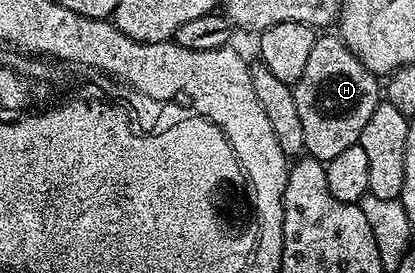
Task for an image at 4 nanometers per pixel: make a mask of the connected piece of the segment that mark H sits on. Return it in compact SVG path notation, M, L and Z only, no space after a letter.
M315 37L312 53L304 64L304 76L292 86L296 112L304 127L305 153L325 163L344 152L344 148L358 145L364 124L368 124L368 116L372 116L380 101L379 79L356 60L341 37L333 37Z

